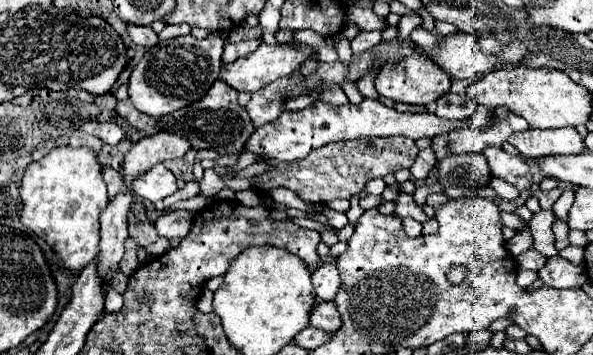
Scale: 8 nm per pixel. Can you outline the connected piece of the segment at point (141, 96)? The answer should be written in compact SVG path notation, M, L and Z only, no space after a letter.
M212 33L212 37L206 39L194 39L192 35L184 35L160 41L142 55L130 75L132 85L128 83L128 89L132 93L134 107L152 117L162 117L166 113L192 105L194 101L200 101L218 79L222 67L222 51L224 39L218 33Z

